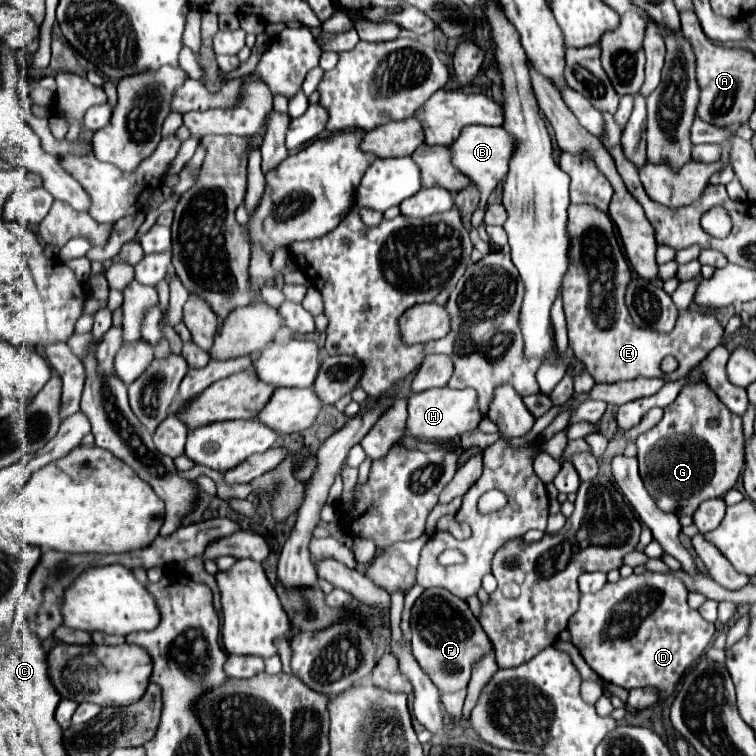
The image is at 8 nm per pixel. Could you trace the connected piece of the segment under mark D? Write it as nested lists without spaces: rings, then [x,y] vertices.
[[[644,572],[606,584],[600,592],[580,596],[580,606],[568,622],[570,642],[604,682],[626,690],[656,686],[666,698],[716,630],[688,606],[686,598],[686,586],[670,574]]]

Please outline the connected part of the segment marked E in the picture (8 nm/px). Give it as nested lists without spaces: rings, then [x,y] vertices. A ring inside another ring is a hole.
[[[570,204],[568,238],[570,264],[568,276],[564,276],[562,284],[568,338],[576,358],[586,366],[586,372],[596,382],[612,384],[620,380],[634,380],[638,376],[676,382],[684,378],[692,370],[692,366],[700,364],[708,356],[708,352],[720,344],[724,330],[718,320],[710,314],[700,314],[692,310],[678,316],[676,328],[670,334],[660,334],[634,326],[624,304],[624,292],[630,280],[630,264],[622,256],[614,236],[614,224],[604,212],[584,204]],[[666,356],[674,356],[678,360],[678,368],[670,374],[660,370],[660,362]]]

